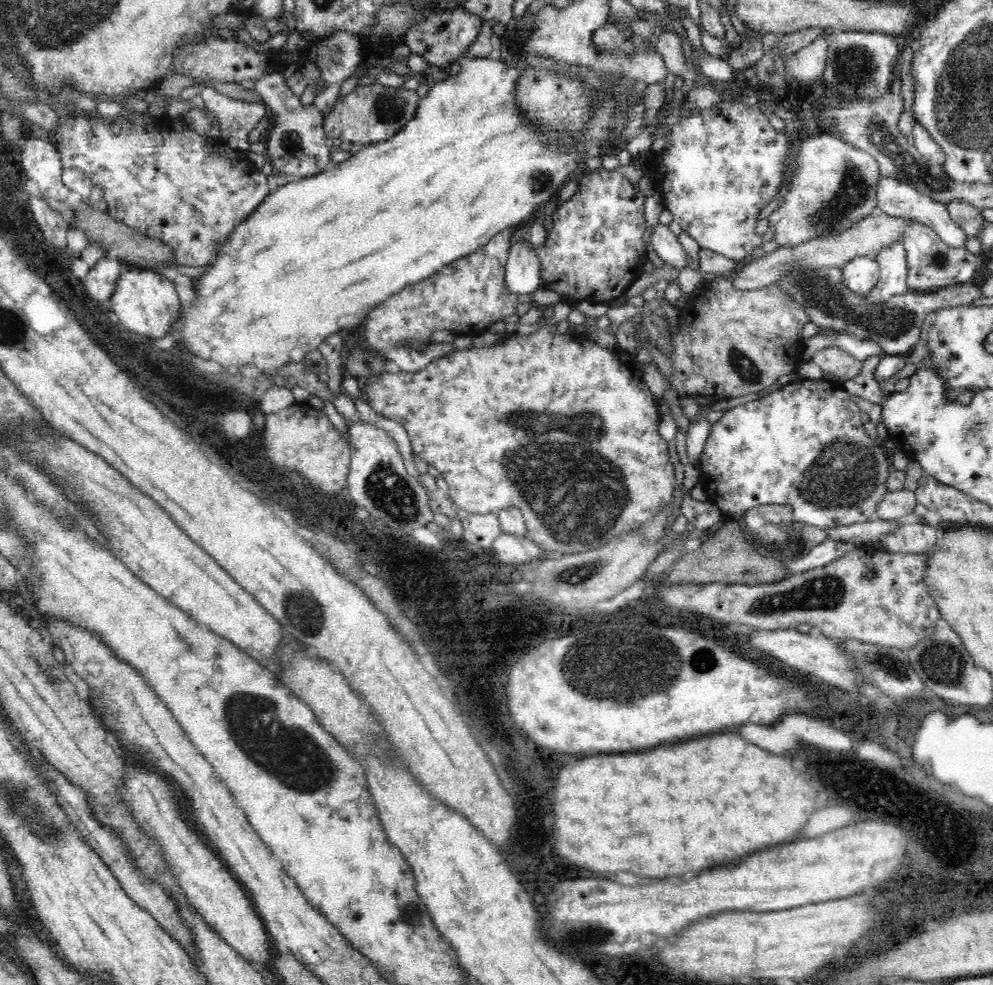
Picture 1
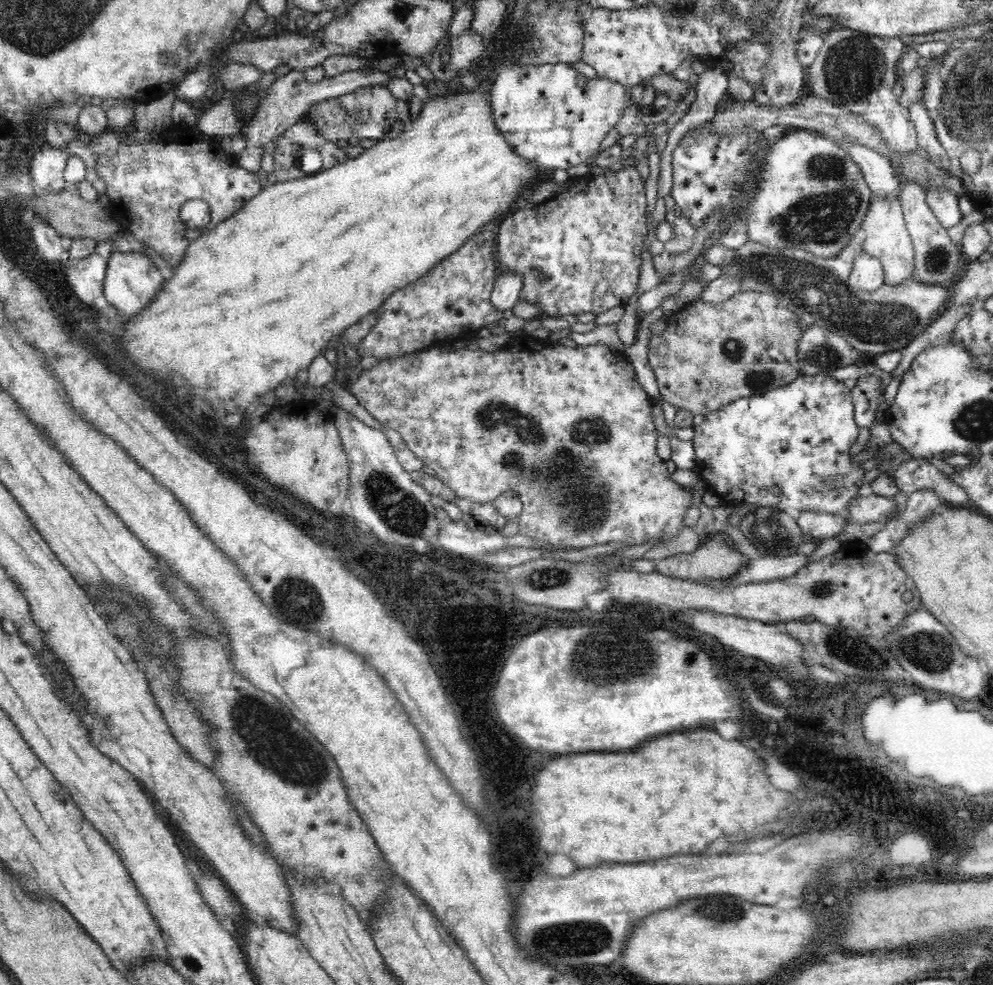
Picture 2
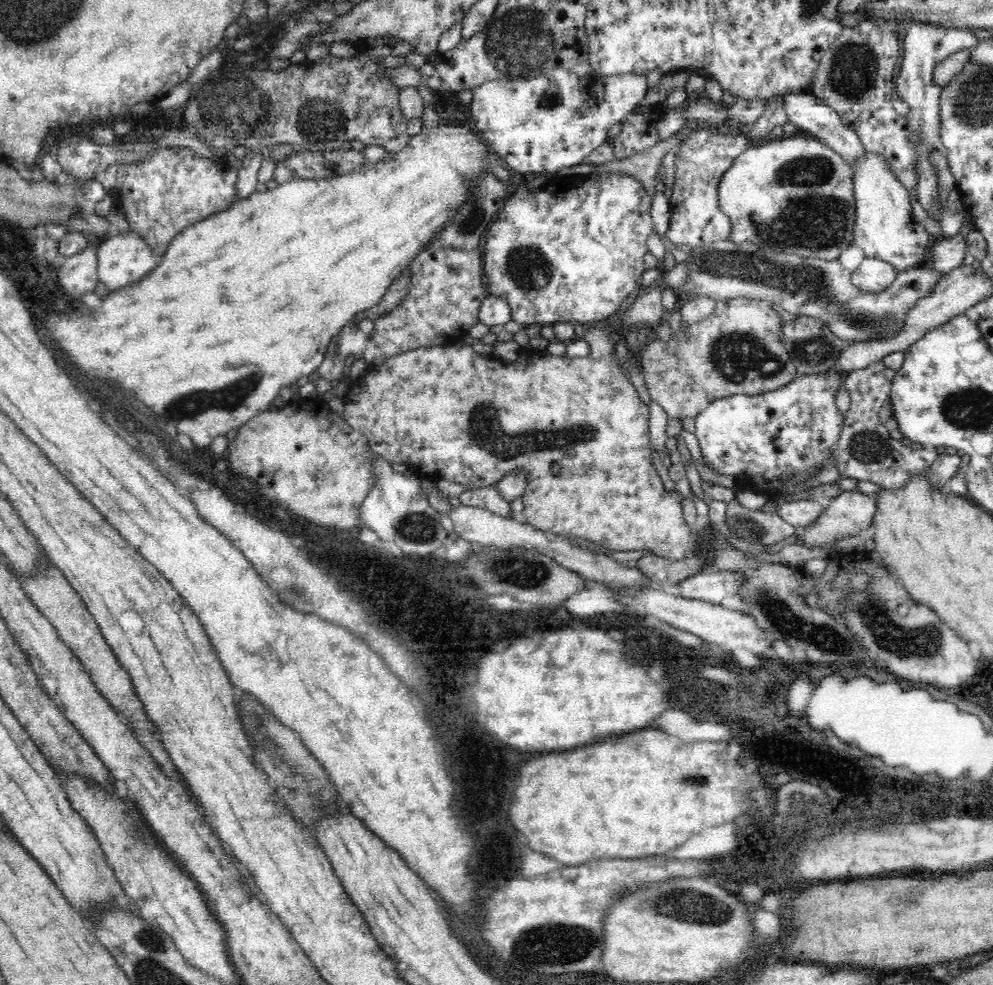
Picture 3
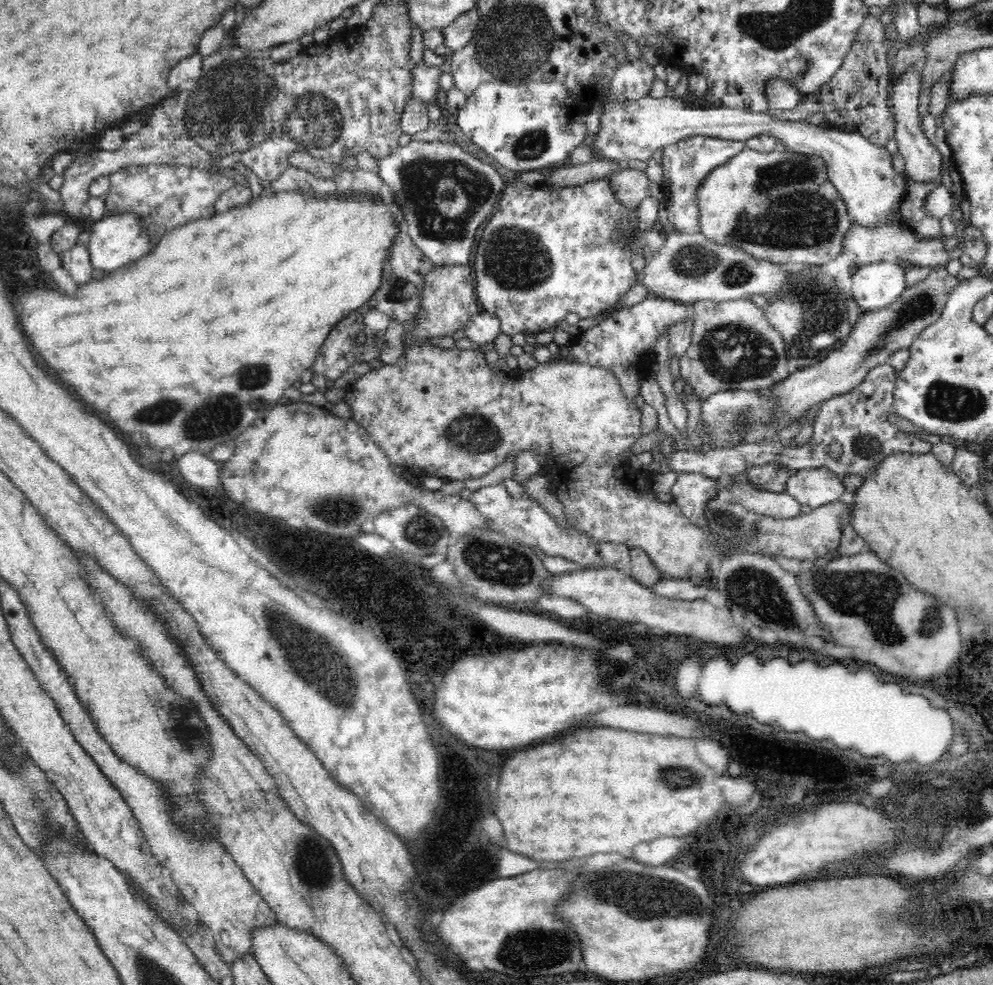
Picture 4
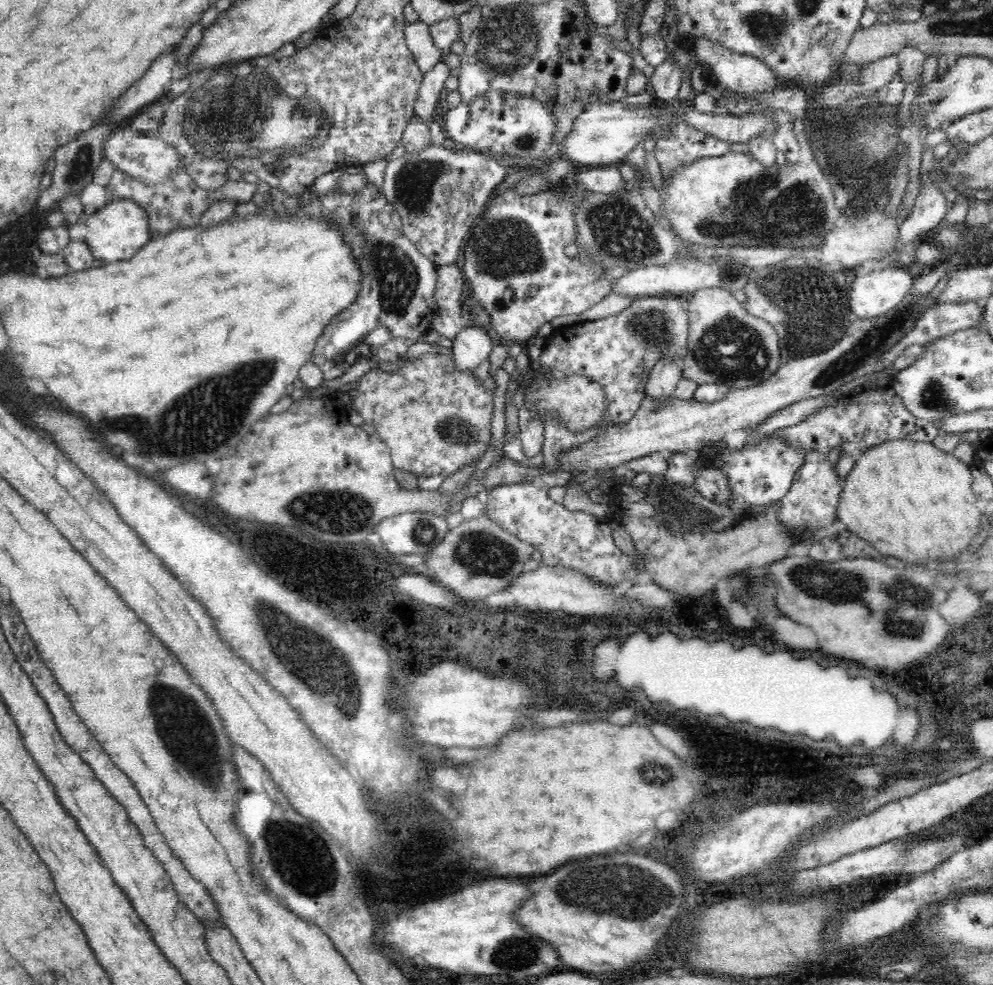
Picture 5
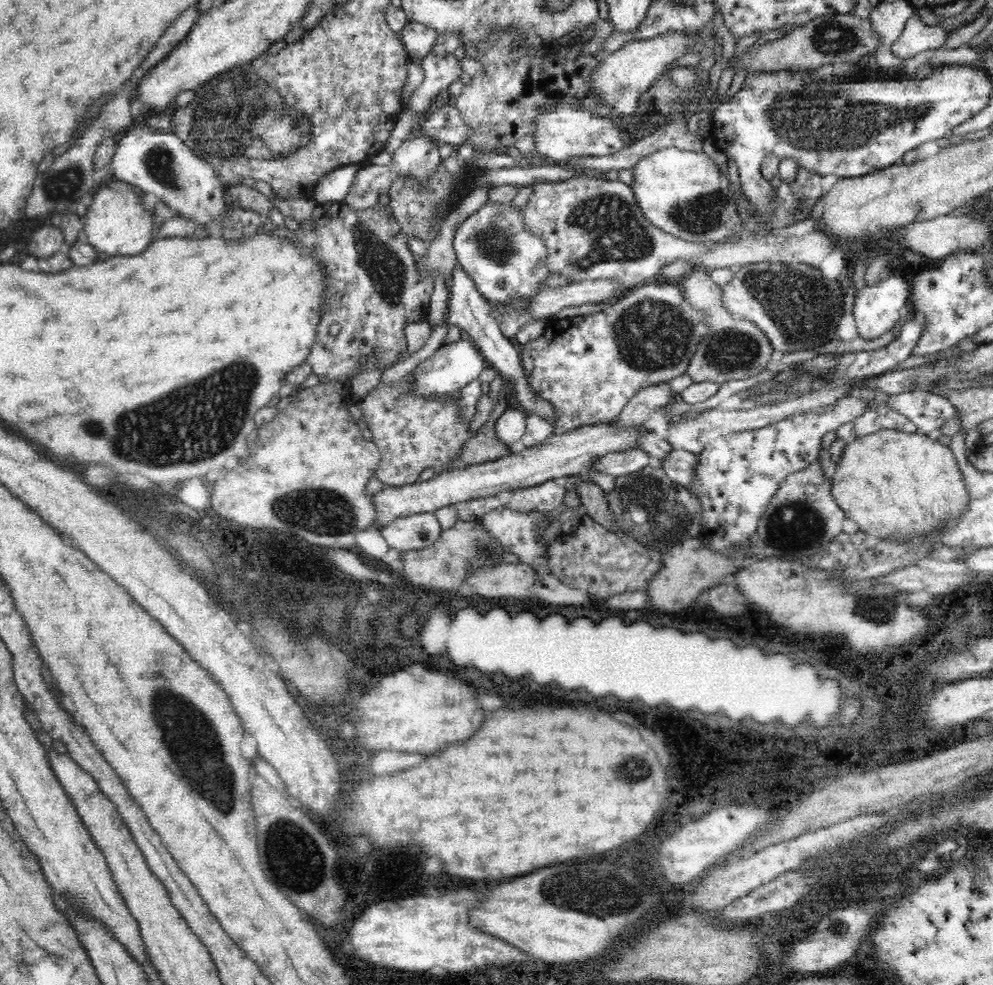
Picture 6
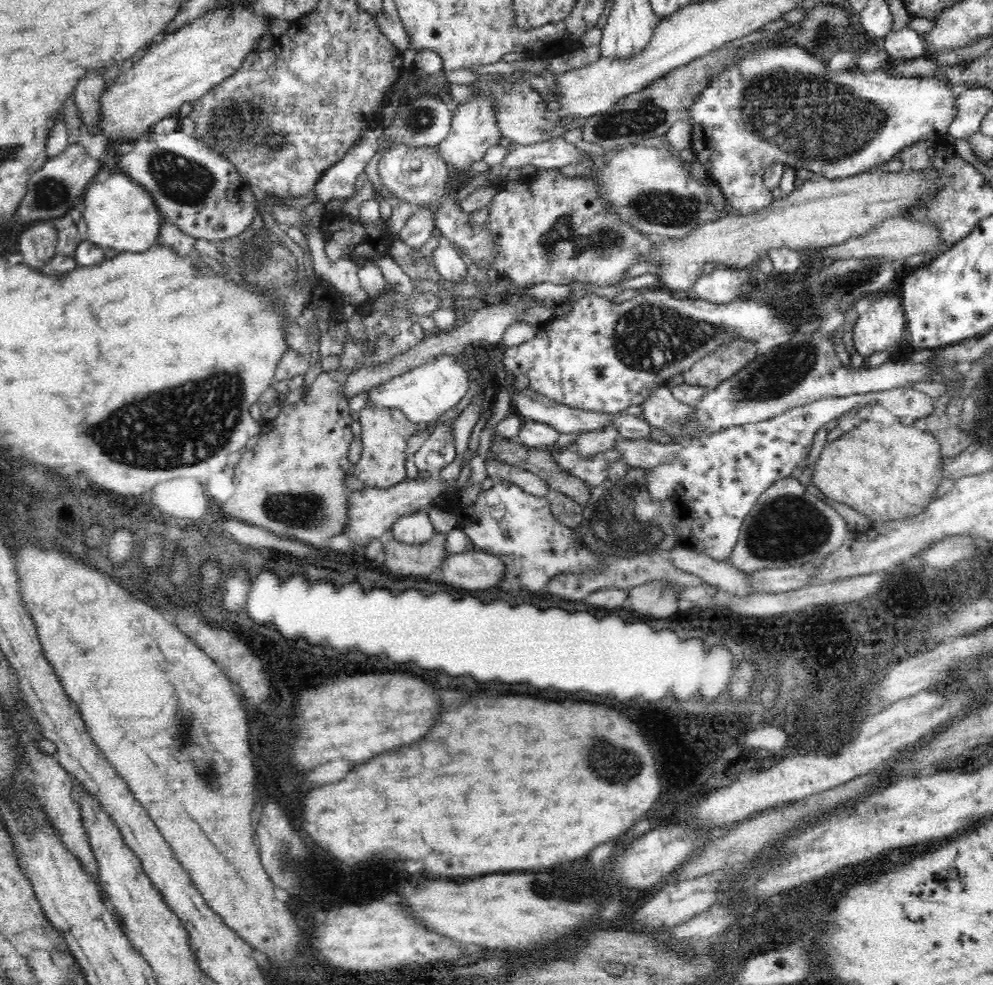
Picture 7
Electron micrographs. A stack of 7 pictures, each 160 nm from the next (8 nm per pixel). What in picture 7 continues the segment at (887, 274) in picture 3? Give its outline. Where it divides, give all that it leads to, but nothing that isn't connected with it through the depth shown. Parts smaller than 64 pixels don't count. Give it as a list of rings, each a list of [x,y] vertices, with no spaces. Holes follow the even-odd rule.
[[[884,296],[855,321],[854,348],[863,360],[877,352],[890,352],[890,347],[900,344],[906,325],[900,298]]]

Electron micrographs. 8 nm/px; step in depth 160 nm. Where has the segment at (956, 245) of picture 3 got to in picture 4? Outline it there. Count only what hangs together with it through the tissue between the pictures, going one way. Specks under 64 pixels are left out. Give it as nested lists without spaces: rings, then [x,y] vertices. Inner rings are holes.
[[[852,223],[852,230],[848,232],[844,240],[842,251],[856,251],[858,255],[858,266],[884,260],[883,254],[890,253],[896,256],[896,261],[900,264],[918,267],[946,268],[950,264],[950,251],[946,250],[944,238],[932,238],[931,240],[919,240],[915,237],[914,231],[900,226],[882,226],[882,228],[864,228]]]

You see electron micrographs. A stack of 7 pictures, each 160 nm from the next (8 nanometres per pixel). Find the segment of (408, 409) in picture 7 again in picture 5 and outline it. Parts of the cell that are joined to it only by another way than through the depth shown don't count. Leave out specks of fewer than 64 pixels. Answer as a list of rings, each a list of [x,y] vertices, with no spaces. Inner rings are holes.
[[[464,327],[453,340],[450,357],[458,370],[473,371],[488,359],[495,343],[493,335],[482,327]]]

